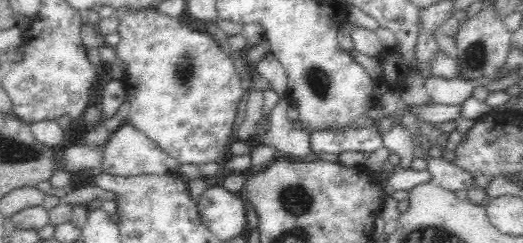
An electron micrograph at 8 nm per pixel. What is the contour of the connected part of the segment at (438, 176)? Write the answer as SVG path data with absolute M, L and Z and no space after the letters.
M425 156L426 170L432 176L431 181L443 187L444 189L454 191L466 191L475 188L472 174L458 168L452 162L444 160L444 158L434 158Z

